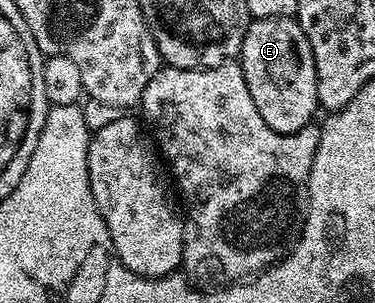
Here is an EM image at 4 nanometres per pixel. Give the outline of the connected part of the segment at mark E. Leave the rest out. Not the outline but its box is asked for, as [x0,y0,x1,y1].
[240,18,319,134]

